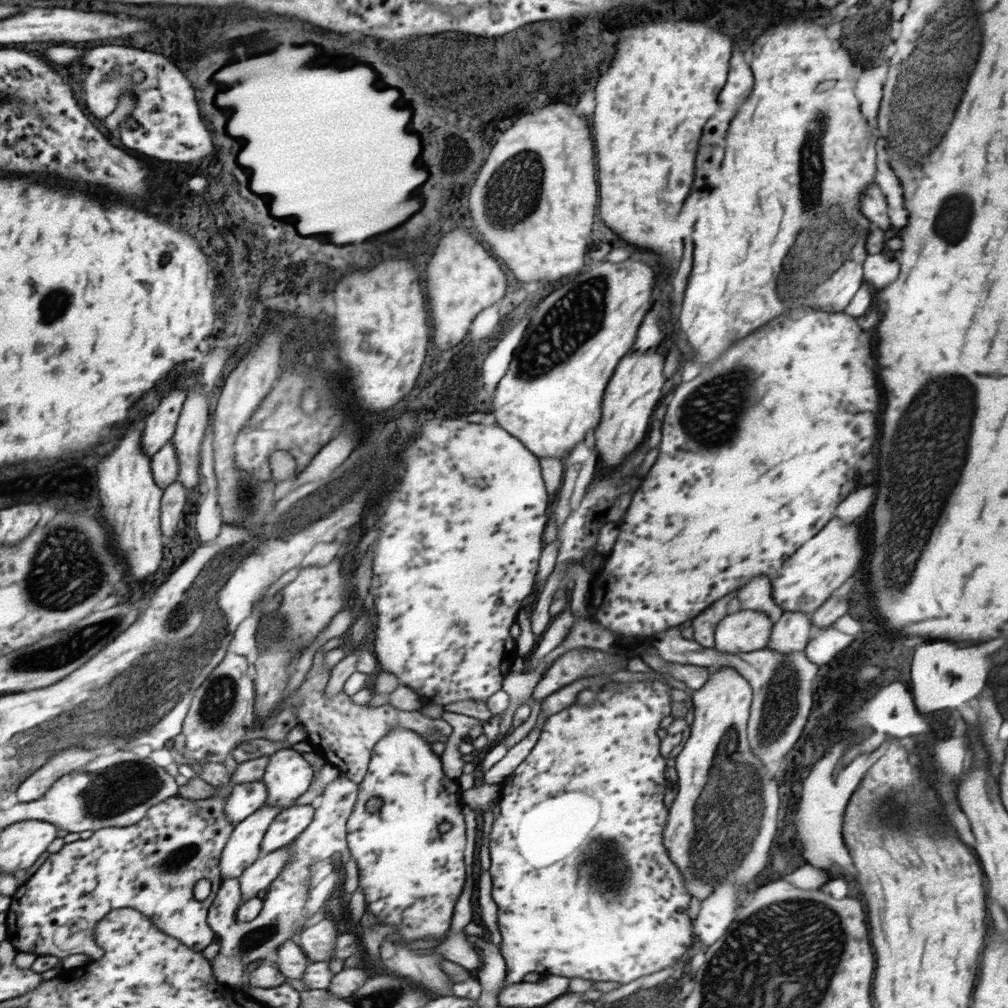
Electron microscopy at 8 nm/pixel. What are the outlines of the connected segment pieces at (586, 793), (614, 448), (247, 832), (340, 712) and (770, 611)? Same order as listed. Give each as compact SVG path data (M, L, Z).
M643 679L640 681L626 681L619 684L619 692L611 694L605 690L595 692L599 704L589 706L573 702L567 708L549 716L542 724L542 730L538 734L529 754L515 767L510 775L501 780L498 789L499 812L492 820L490 838L487 842L489 852L489 874L493 884L493 901L497 904L497 928L501 934L499 944L500 955L506 966L503 985L497 989L497 995L505 986L517 984L527 972L547 972L547 974L559 974L559 976L579 976L592 982L619 982L627 984L631 980L645 974L659 972L671 964L675 964L689 948L691 934L689 934L689 916L687 916L687 902L689 896L683 888L680 872L677 872L675 864L671 864L665 848L663 848L663 825L667 819L667 808L664 805L665 796L665 760L659 752L659 738L657 728L659 720L669 714L671 682L667 679Z
M651 350L641 354L633 352L629 354L629 358L620 358L604 390L605 410L601 409L601 426L597 426L595 430L595 452L599 470L611 470L613 466L617 466L637 446L637 442L645 438L649 430L649 418L663 386L661 366L663 356Z
M266 804L236 825L221 855L220 868L225 879L240 878L263 855L265 835L283 810L285 808Z
M319 648L314 666L311 672L307 672L307 678L303 682L303 686L297 690L297 694L289 696L285 700L283 710L289 709L295 705L297 713L299 713L299 725L303 726L307 731L306 741L311 744L313 750L318 755L325 755L327 762L338 766L341 769L342 776L353 779L354 783L361 782L363 775L367 772L367 762L369 762L372 753L375 752L376 742L383 736L386 736L395 728L408 729L415 732L429 742L435 742L436 738L448 738L452 729L449 723L440 718L429 718L421 714L419 710L399 710L390 704L381 706L368 706L367 704L357 705L351 700L351 695L341 692L335 698L327 698L325 689L331 679L331 670L325 670L324 661L327 652L323 652L323 648Z
M751 578L741 590L737 590L737 600L741 610L755 610L755 612L764 613L772 623L781 616L781 606L777 606L771 599L771 586L769 578Z

